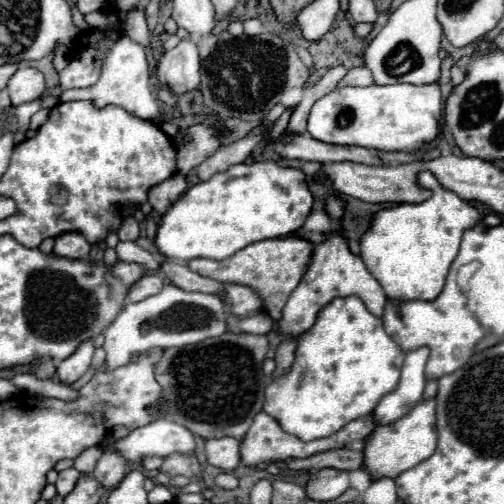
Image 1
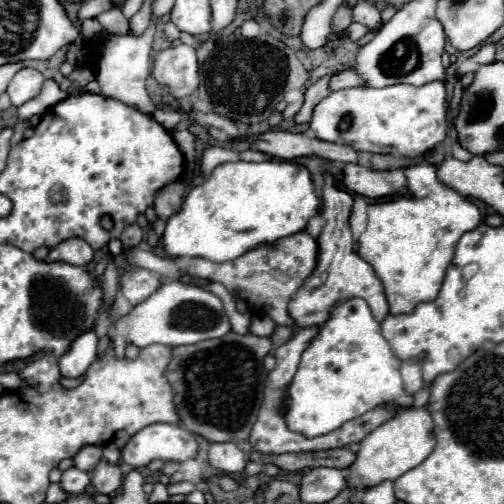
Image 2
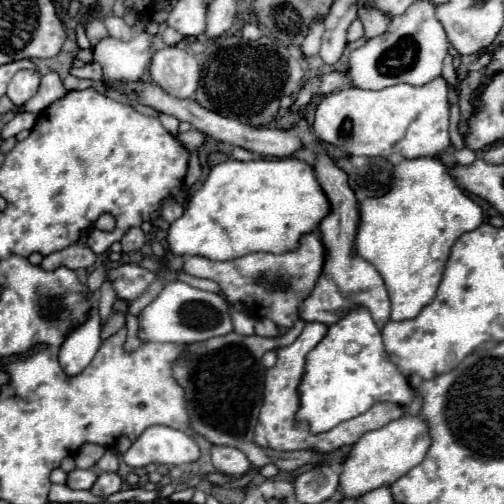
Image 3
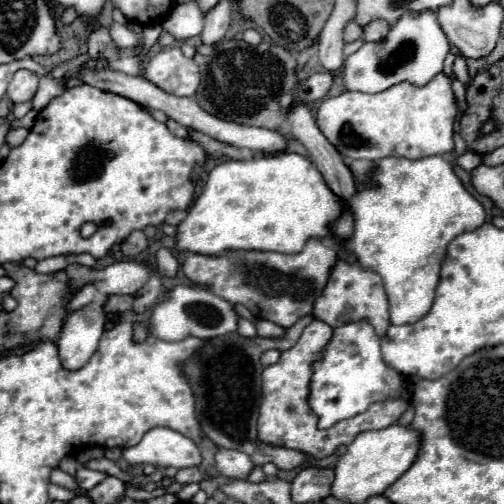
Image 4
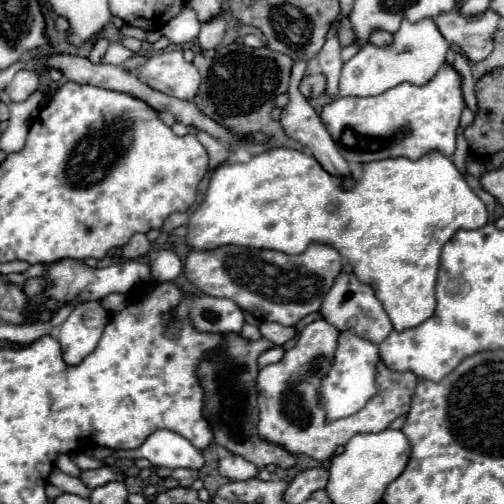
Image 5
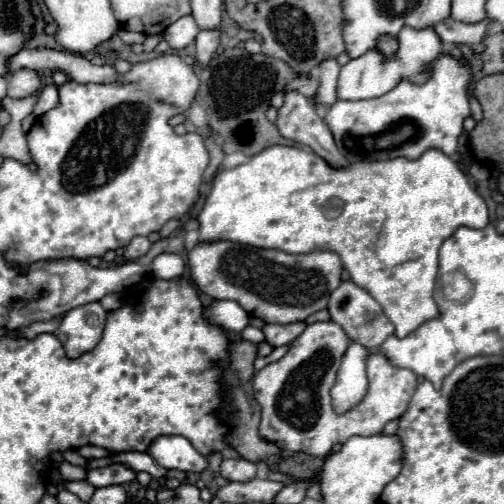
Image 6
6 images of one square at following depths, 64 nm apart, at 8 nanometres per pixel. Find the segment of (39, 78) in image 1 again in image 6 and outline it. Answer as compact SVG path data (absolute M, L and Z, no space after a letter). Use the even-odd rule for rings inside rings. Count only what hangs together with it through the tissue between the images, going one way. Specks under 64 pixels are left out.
M26 68L16 70L8 80L8 96L16 98L16 100L32 96L40 90L40 84L42 84L42 80L40 80L38 72L32 72Z

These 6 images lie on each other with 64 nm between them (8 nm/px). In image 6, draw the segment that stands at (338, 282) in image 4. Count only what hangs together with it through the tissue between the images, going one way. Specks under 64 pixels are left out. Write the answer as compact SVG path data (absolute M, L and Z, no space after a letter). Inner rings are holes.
M342 280L336 292L332 292L332 296L328 298L328 312L332 322L340 324L354 342L360 342L366 348L376 350L390 334L394 334L394 324L386 318L380 304L364 288L356 286L352 280Z

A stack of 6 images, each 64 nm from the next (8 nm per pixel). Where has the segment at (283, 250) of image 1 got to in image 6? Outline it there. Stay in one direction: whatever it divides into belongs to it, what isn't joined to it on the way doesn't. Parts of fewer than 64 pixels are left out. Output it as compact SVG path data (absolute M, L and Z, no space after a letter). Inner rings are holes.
M204 242L188 252L188 268L192 282L210 298L234 300L250 316L274 324L304 322L310 314L324 310L328 296L342 282L340 256L330 250L294 256L236 242Z

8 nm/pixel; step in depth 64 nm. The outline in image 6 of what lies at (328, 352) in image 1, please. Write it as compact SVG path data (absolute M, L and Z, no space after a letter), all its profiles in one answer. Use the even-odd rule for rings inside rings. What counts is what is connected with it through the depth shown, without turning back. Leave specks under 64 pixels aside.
M350 342L348 350L342 356L342 364L336 372L336 384L332 386L332 406L336 414L344 414L360 400L364 400L368 392L368 374L366 374L366 358L370 350L358 342Z

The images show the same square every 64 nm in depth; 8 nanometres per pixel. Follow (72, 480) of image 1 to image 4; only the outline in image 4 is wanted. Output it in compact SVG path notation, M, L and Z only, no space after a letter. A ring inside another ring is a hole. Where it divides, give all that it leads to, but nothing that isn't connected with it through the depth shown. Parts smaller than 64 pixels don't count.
M86 466L78 468L78 472L74 474L74 480L76 480L78 488L82 488L82 490L92 490L92 488L94 488L100 480L104 480L104 478L106 478L106 474L96 472L96 470L90 470L90 468L86 468Z

